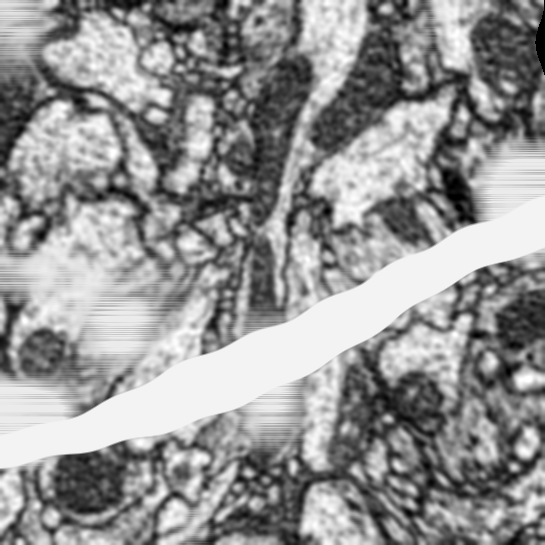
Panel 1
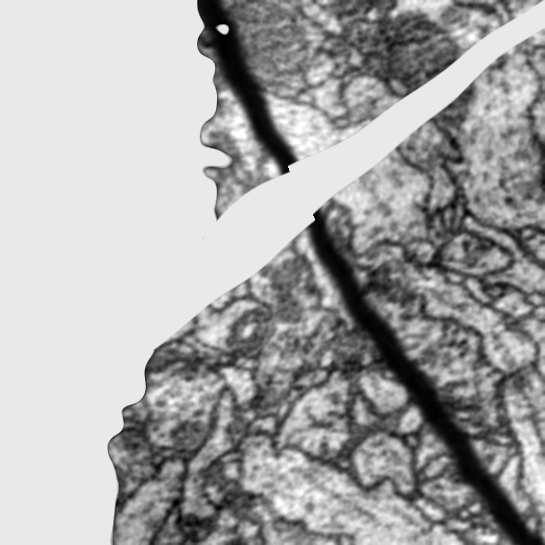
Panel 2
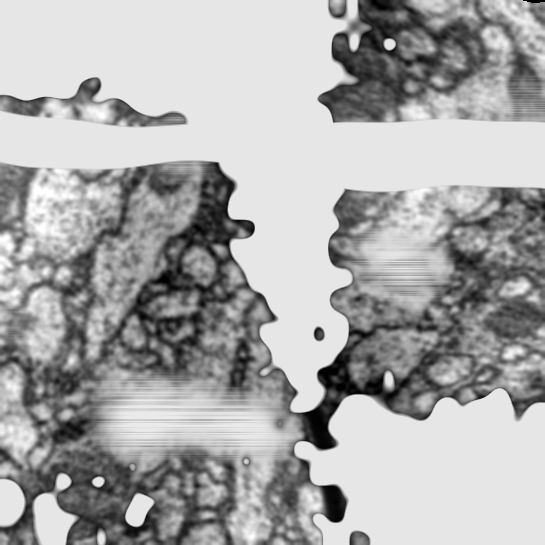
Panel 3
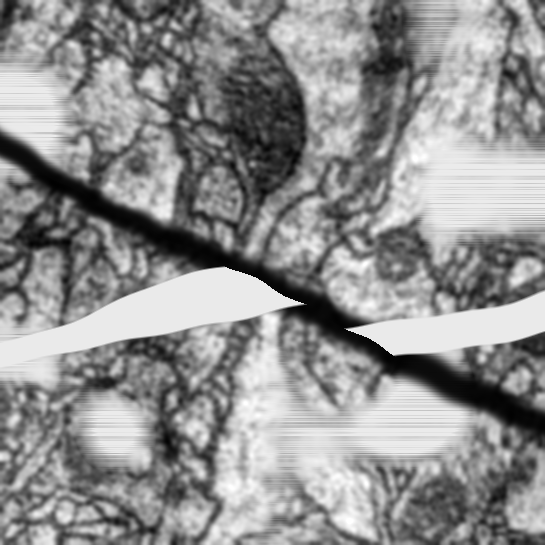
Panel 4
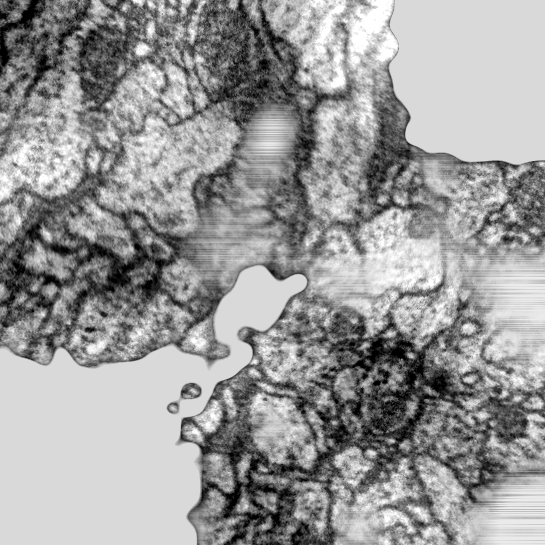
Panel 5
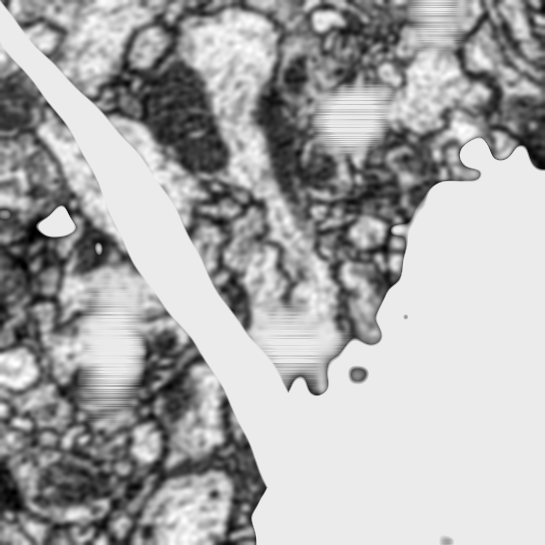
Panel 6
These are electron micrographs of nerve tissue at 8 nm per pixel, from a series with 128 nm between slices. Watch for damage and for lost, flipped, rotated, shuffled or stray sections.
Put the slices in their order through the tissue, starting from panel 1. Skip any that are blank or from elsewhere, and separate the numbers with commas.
1, 6, 3, 4, 5, 2

